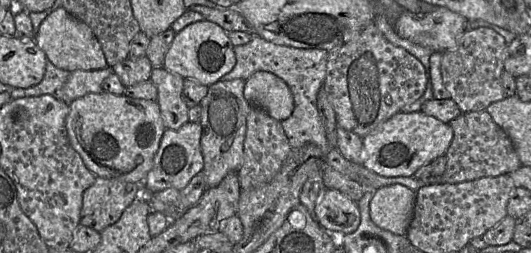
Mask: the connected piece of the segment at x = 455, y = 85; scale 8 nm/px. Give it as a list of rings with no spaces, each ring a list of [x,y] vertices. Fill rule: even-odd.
[[[488,27],[467,29],[453,49],[443,52],[441,76],[446,89],[461,111],[476,112],[486,110],[494,102],[506,98],[502,87],[501,75],[507,44],[504,38]]]

